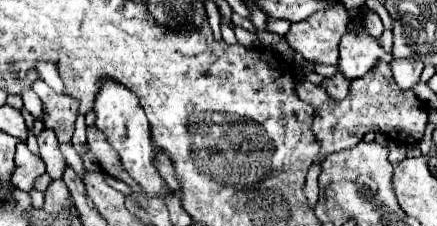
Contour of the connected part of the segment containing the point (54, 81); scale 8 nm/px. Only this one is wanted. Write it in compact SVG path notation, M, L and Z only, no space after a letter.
M40 64L40 66L38 66L38 70L40 70L42 80L44 80L50 88L54 88L58 94L62 94L64 84L60 82L60 76L56 74L56 66L52 66L52 64Z

